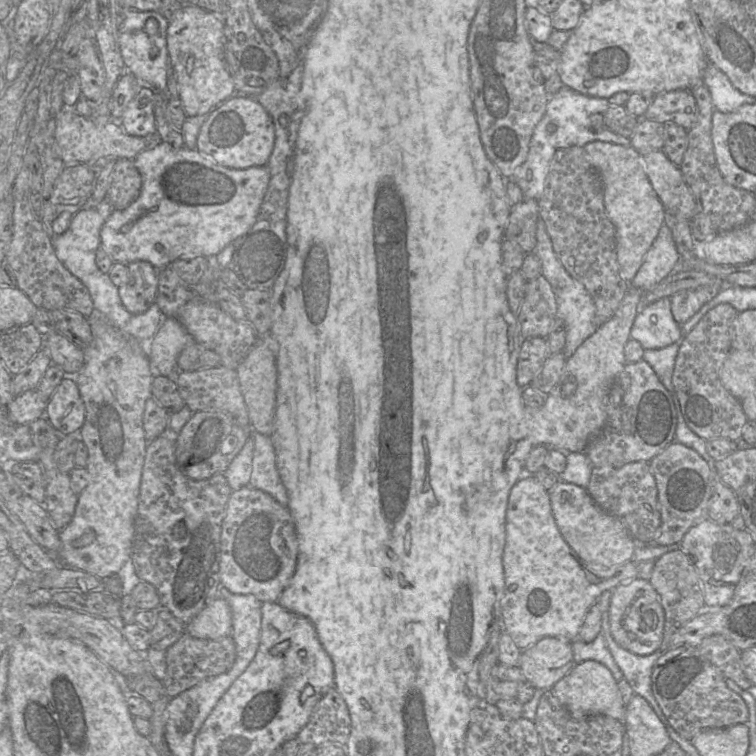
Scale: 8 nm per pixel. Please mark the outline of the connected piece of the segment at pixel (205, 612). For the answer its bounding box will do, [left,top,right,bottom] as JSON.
[185,596,232,639]

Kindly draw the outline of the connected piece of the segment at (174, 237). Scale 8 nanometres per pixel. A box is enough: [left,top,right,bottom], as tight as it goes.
[100,142,270,270]

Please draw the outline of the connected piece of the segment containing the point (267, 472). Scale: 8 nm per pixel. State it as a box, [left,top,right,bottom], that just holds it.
[249,432,289,507]

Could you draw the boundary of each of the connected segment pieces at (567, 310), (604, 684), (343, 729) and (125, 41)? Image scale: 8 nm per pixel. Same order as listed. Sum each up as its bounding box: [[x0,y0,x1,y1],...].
[[532,218,596,358],[551,660,626,722],[296,687,349,747],[118,10,169,97]]

